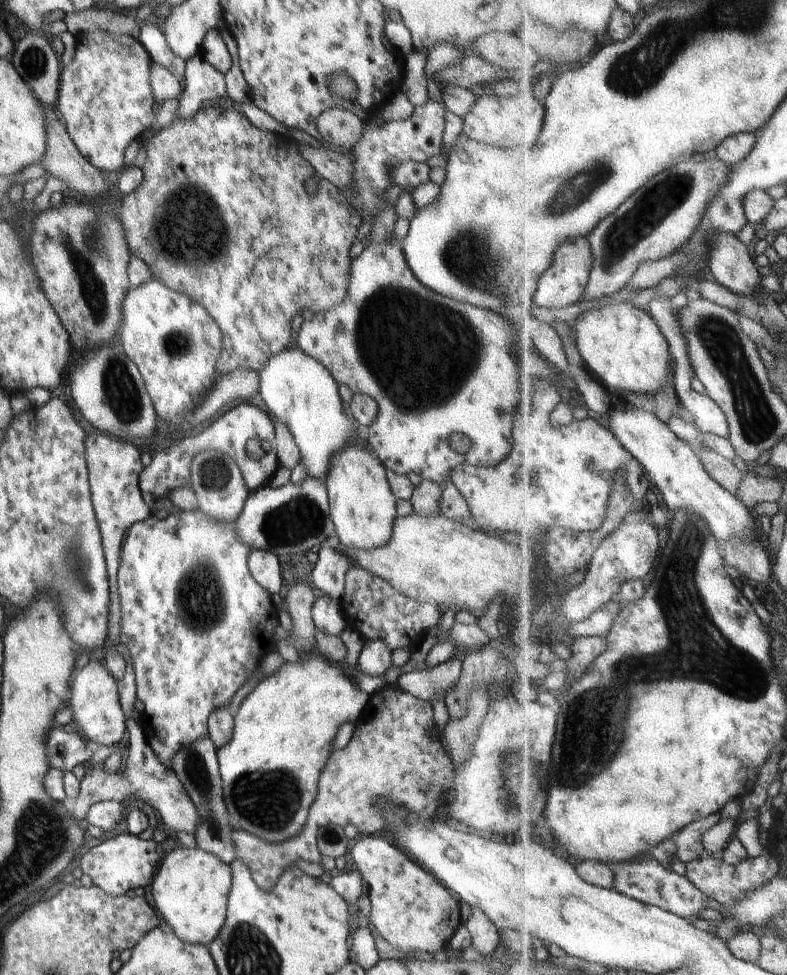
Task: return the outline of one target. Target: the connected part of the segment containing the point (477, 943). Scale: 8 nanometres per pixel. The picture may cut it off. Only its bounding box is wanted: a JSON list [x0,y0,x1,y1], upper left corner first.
[464,907,501,958]

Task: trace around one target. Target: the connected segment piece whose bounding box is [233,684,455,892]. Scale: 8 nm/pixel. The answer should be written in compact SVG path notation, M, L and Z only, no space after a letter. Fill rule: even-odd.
M386 684L376 694L370 695L366 708L355 722L354 732L350 742L342 749L334 749L327 760L324 770L318 779L316 800L312 803L304 828L290 840L283 843L269 843L261 838L247 833L244 829L233 828L233 841L237 850L237 858L243 860L250 869L253 881L266 892L272 890L281 877L282 871L297 859L306 862L318 862L322 865L321 854L317 847L317 834L320 827L335 824L339 827L353 824L366 835L378 835L389 828L379 811L383 801L389 801L400 809L417 817L432 819L442 815L442 810L448 804L448 792L453 788L455 770L453 769L445 743L436 735L432 735L435 721L430 702L419 699L398 685Z

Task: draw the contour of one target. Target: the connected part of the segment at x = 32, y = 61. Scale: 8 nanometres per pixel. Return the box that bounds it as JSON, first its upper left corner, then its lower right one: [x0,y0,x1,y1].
[9,34,62,111]

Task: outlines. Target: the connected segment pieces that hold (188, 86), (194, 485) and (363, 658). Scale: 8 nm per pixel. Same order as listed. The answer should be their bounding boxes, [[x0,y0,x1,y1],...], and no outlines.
[[176,53,227,119],[189,450,249,521],[357,639,393,677]]

